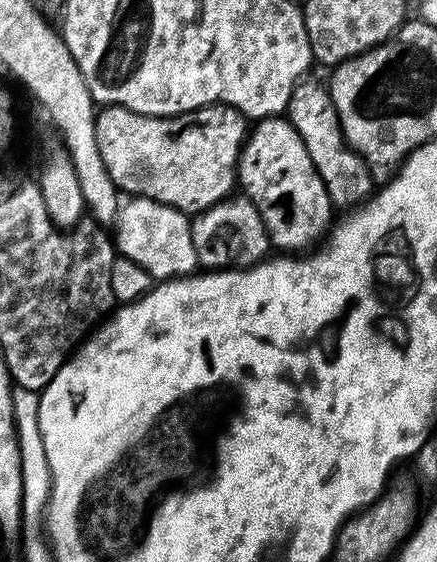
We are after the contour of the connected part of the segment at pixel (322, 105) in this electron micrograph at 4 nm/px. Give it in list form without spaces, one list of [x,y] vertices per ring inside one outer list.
[[[304,78],[296,81],[290,91],[285,117],[292,124],[292,128],[296,128],[300,140],[304,140],[304,148],[308,148],[308,156],[312,156],[312,164],[316,164],[316,172],[324,180],[331,201],[346,202],[369,190],[371,167],[353,150],[344,148],[342,130],[327,87],[323,83],[321,86],[310,78]]]

